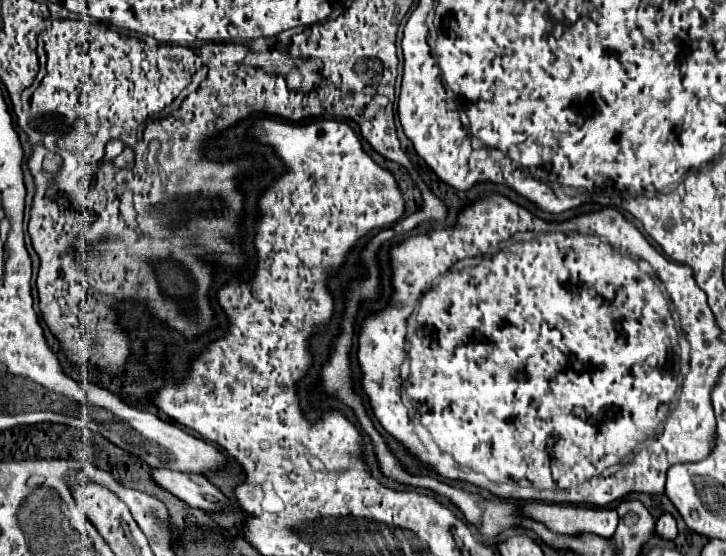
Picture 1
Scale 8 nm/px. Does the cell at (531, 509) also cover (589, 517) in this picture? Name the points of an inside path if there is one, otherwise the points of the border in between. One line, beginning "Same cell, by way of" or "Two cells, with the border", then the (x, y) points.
Same cell, by way of (560, 515)

